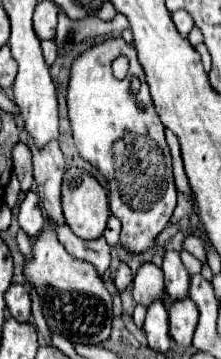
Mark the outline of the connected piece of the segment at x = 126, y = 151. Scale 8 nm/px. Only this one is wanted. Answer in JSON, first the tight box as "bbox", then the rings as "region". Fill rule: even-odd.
{"bbox":[67,38,177,254],"region":[[[117,38],[83,52],[71,68],[67,106],[79,154],[97,166],[107,180],[109,208],[121,222],[119,244],[131,254],[151,250],[155,246],[155,238],[173,216],[177,188],[171,172],[171,154],[165,144],[165,128],[153,108],[135,48],[125,44],[123,38]],[[119,56],[129,58],[129,80],[117,80],[111,72],[111,62]],[[131,76],[141,80],[143,96],[135,98],[129,94]],[[137,102],[143,102],[145,110],[139,110]]]}

